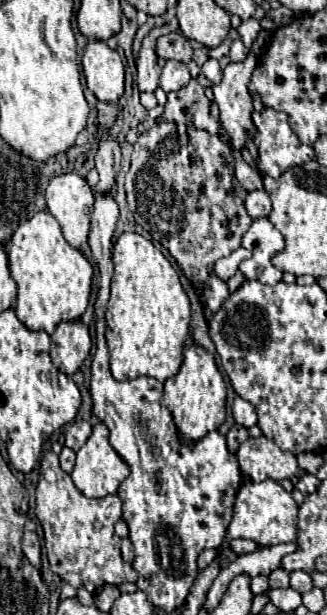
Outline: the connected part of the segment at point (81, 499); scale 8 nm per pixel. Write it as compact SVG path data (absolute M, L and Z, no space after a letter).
M47 452L45 456L43 456L43 460L41 460L41 468L39 468L39 484L37 484L37 488L35 488L35 496L37 496L37 508L35 508L35 514L37 514L37 518L39 518L39 522L41 522L41 526L43 526L43 532L45 532L45 548L47 548L47 558L49 558L49 564L51 564L51 570L55 572L55 574L59 574L65 582L69 582L73 588L85 588L85 590L89 590L89 592L93 592L93 590L97 590L97 588L101 588L103 584L115 584L115 586L119 586L119 584L123 584L123 582L137 582L137 570L133 568L133 564L131 564L131 568L129 568L129 564L127 562L123 562L123 558L121 558L121 538L115 534L115 530L113 530L113 526L115 526L115 522L121 518L121 498L119 498L119 494L107 494L105 498L87 498L75 484L73 484L73 480L71 480L71 476L67 474L67 472L63 472L61 470L61 466L59 466L59 456L57 454L53 454L53 452Z

